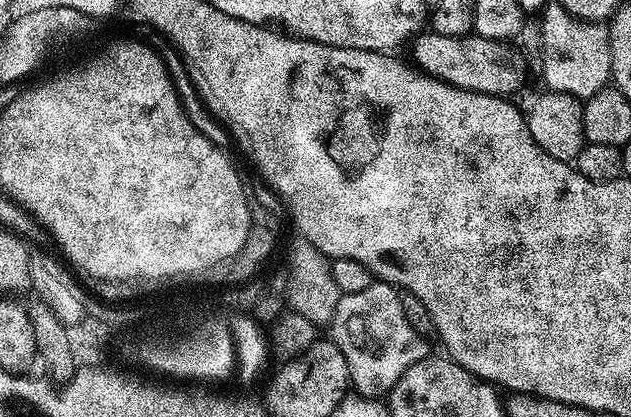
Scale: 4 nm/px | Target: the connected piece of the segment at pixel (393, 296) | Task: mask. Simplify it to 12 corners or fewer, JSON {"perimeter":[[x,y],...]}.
{"perimeter":[[401,292],[342,294],[329,338],[354,395],[386,397],[429,354]]}

